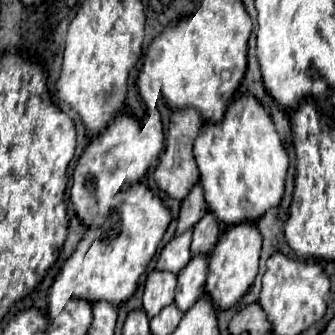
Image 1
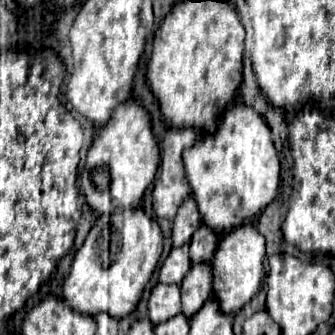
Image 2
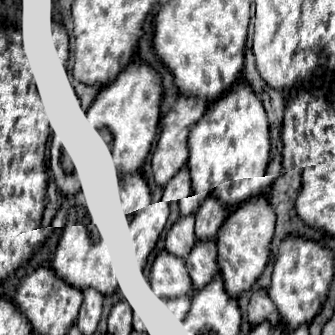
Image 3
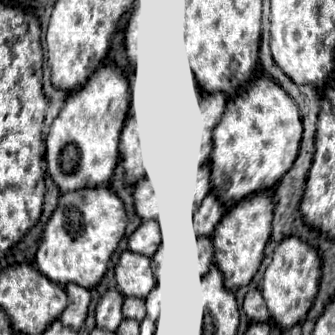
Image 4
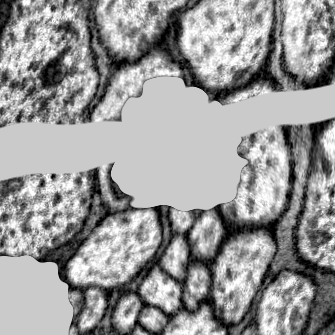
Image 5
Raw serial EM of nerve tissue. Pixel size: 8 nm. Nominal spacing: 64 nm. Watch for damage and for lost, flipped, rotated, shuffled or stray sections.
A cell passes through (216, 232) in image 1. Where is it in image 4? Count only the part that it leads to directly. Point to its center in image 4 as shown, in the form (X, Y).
(203, 223)

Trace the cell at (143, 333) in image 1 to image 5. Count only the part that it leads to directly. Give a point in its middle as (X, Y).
(126, 311)

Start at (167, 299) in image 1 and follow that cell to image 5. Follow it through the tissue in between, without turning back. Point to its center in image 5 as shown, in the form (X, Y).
(162, 290)

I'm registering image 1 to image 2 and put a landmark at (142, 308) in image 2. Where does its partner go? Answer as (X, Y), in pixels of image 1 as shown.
(139, 292)

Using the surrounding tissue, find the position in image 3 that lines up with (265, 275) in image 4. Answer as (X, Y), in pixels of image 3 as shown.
(269, 272)

